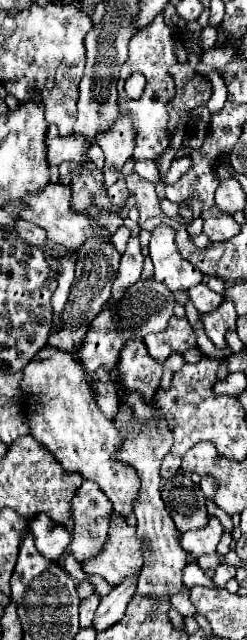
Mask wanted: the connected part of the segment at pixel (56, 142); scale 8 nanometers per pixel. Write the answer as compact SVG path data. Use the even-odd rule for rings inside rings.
M55 125L49 127L47 135L47 151L49 151L49 163L59 165L63 161L73 161L73 163L83 163L85 161L85 151L89 149L89 141L75 133L61 137L59 129Z

